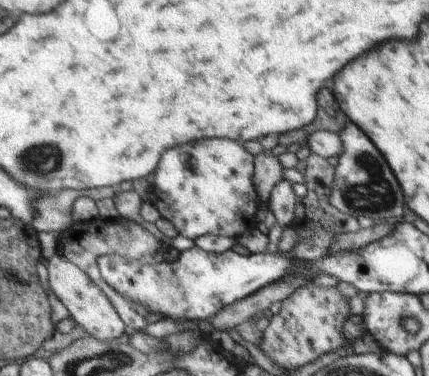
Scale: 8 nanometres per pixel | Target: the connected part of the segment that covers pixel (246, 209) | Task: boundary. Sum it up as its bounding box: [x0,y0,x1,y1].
[152,139,258,240]

